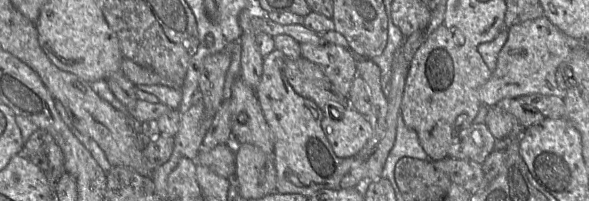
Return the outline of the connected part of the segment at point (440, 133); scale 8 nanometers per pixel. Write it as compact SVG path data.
M443 25L419 47L409 66L399 114L405 125L417 133L428 160L436 161L448 157L448 150L455 136L473 123L482 106L479 89L489 81L491 74L477 49L465 44L461 33L452 32Z

